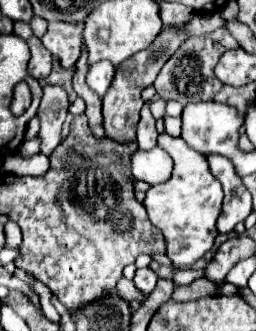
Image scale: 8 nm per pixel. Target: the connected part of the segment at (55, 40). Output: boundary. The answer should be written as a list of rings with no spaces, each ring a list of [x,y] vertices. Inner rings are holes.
[[[50,22],[46,34],[42,36],[44,46],[60,58],[62,66],[74,66],[82,52],[82,28],[84,22]]]

